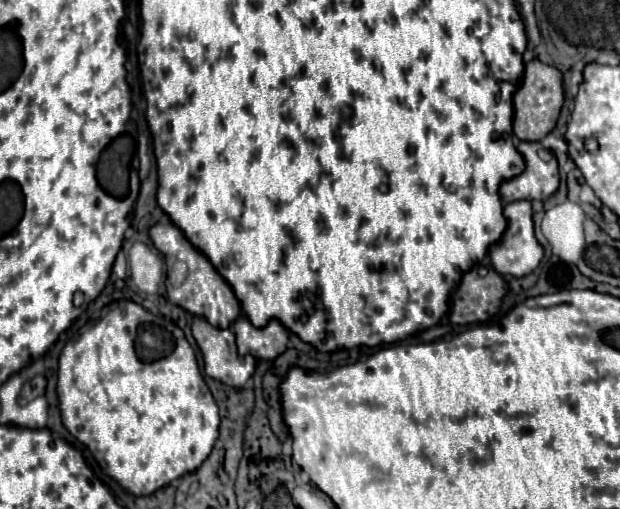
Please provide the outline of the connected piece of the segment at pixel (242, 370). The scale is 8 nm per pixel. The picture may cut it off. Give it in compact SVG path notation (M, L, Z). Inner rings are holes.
M194 318L192 334L202 350L204 372L210 378L220 380L232 388L242 388L254 374L256 360L252 356L238 356L232 330L218 330L204 318Z

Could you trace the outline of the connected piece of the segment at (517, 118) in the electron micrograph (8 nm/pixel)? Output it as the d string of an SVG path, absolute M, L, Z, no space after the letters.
M534 58L532 62L526 64L524 80L518 92L514 94L514 134L520 140L542 140L556 126L562 104L564 104L562 72Z

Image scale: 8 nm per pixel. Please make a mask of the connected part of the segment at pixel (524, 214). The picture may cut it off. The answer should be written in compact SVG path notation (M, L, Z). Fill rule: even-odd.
M518 200L504 208L504 216L508 220L508 230L504 232L502 242L490 248L490 260L492 260L492 266L496 268L496 272L510 274L510 276L526 276L538 268L538 264L544 256L544 248L540 246L540 242L534 236L532 214L534 214L532 202L528 202L528 200Z

